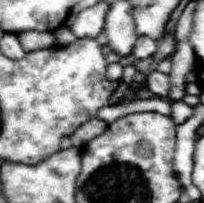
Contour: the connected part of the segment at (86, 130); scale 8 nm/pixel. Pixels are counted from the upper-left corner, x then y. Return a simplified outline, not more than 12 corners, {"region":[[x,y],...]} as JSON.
{"region":[[98,118],[84,124],[70,136],[72,146],[82,148],[86,142],[106,130]]}

